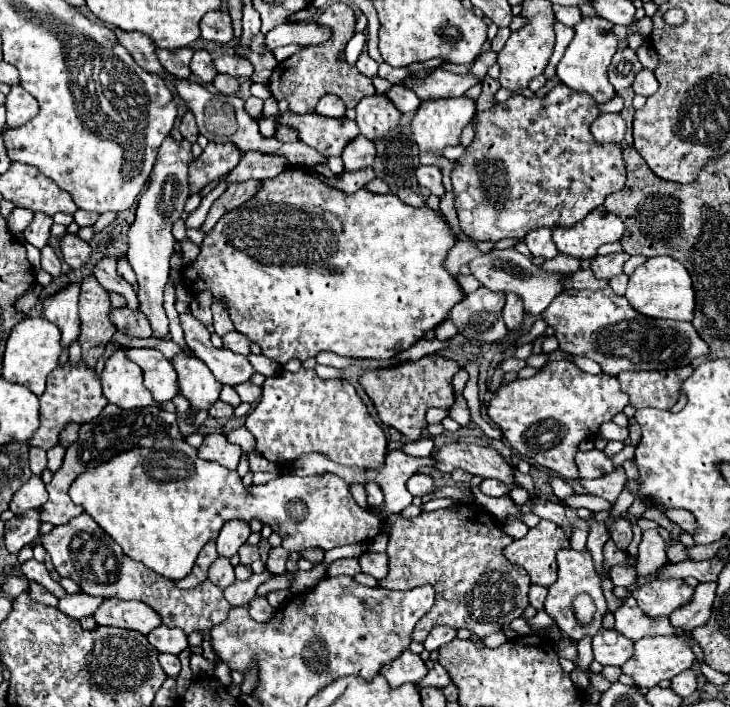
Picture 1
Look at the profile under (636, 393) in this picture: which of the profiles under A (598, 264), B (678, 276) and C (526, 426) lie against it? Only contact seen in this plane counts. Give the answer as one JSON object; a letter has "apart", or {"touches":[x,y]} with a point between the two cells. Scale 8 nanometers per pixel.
{"A":"apart","B":"apart","C":{"touches":[622,390]}}

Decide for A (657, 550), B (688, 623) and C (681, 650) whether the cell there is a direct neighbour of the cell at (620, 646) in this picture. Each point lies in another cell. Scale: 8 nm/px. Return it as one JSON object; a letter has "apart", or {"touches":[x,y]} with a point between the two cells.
{"A":"apart","B":"apart","C":{"touches":[630,656]}}

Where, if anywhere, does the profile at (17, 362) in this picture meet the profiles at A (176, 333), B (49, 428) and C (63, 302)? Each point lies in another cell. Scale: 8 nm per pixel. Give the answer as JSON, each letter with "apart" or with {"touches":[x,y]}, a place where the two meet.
{"A":"apart","B":{"touches":[46,379]},"C":{"touches":[57,328]}}

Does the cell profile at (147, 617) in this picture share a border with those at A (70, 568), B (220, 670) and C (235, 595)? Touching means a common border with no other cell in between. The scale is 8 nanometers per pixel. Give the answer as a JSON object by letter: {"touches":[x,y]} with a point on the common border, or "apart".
{"A":{"touches":[141,602]},"B":"apart","C":"apart"}

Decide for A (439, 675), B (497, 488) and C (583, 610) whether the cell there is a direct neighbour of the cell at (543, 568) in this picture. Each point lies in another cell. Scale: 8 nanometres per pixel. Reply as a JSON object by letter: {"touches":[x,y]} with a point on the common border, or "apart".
{"A":"apart","B":"apart","C":"apart"}

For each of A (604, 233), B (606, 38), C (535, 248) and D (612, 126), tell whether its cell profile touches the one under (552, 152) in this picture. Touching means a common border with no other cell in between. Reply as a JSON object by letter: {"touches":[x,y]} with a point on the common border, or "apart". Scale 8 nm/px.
{"A":{"touches":[578,222]},"B":{"touches":[581,91]},"C":{"touches":[536,230]},"D":{"touches":[594,138]}}

